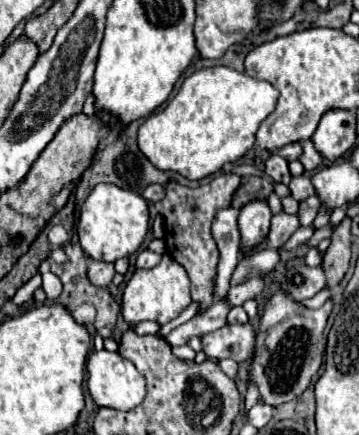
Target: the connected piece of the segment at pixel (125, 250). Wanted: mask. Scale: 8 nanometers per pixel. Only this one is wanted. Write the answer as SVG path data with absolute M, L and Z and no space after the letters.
M100 183L92 189L88 199L80 207L80 221L78 221L80 245L90 259L114 263L116 259L128 257L140 249L148 231L148 221L150 221L148 203L140 195L124 191L116 185Z

